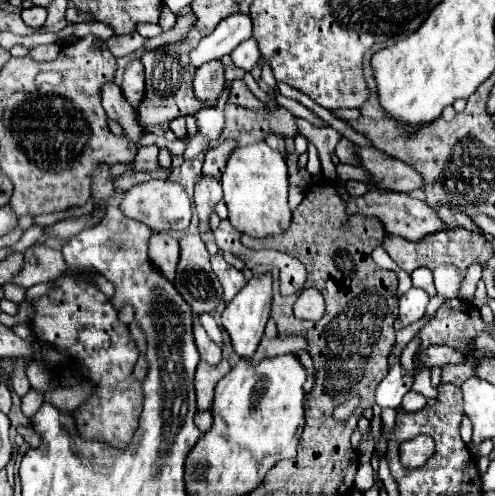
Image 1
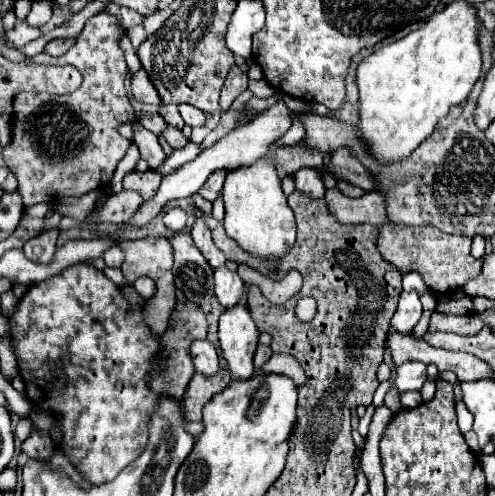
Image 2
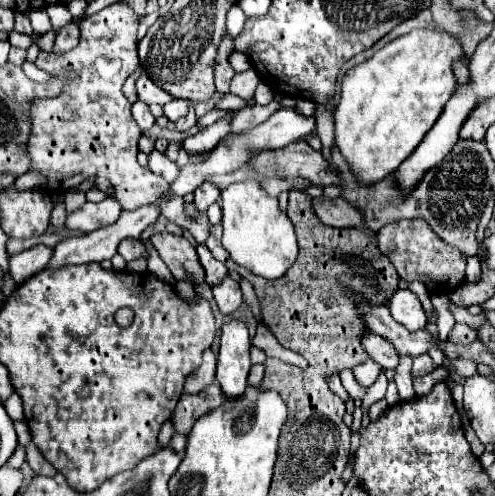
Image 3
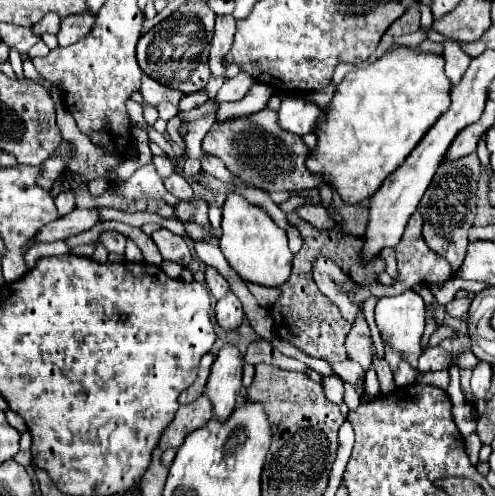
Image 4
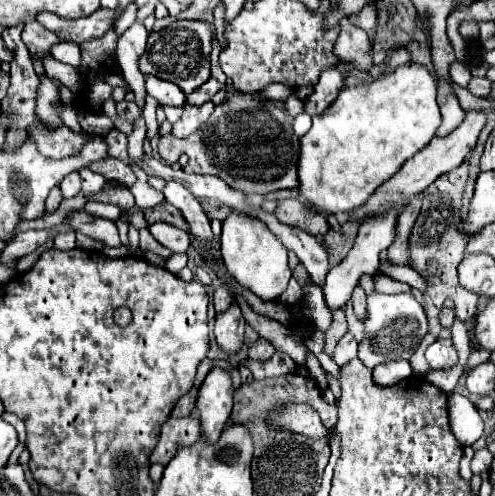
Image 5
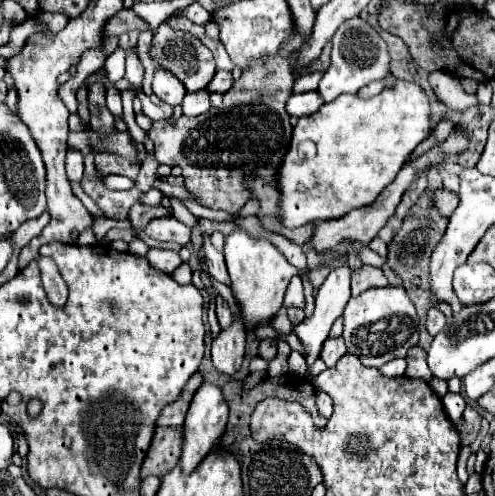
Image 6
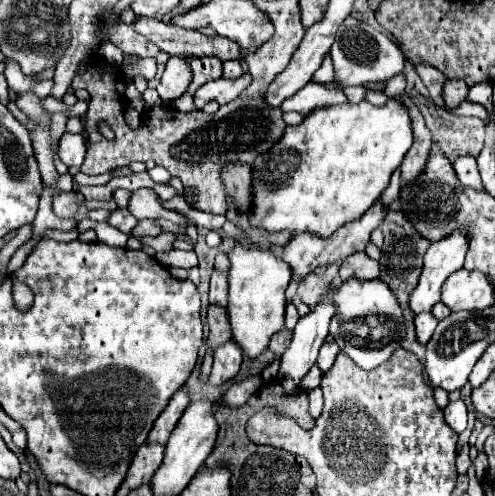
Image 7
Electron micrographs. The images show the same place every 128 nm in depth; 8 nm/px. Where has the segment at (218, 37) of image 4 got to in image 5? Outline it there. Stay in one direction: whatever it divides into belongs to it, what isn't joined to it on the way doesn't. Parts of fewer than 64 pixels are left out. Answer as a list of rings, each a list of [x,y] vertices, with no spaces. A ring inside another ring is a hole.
[[[218,4],[214,8],[214,24],[216,24],[216,32],[218,32],[218,40],[220,40],[220,44],[224,46],[224,6],[222,4]]]

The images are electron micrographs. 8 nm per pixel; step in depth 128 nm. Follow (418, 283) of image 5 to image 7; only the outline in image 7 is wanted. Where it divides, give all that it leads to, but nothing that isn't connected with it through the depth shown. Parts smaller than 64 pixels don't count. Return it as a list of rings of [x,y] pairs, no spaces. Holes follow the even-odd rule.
[[[236,244],[234,250],[228,254],[232,268],[228,274],[230,294],[228,294],[228,320],[232,326],[232,340],[240,344],[240,350],[246,358],[254,360],[264,354],[268,348],[268,342],[272,334],[276,334],[284,326],[284,290],[290,284],[292,270],[284,260],[276,258],[270,250],[258,250],[258,248],[246,248],[242,244]]]

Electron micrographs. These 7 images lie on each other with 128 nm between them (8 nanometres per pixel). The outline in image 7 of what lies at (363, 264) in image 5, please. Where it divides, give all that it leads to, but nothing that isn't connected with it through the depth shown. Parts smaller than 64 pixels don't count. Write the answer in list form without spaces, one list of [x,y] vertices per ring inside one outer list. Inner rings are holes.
[[[326,296],[312,314],[300,318],[300,322],[294,328],[294,338],[288,346],[288,350],[282,354],[278,376],[284,392],[290,392],[292,388],[300,386],[300,380],[310,370],[310,366],[316,362],[318,350],[324,344],[324,338],[328,336],[328,324],[334,316],[334,306],[330,302],[330,296]]]

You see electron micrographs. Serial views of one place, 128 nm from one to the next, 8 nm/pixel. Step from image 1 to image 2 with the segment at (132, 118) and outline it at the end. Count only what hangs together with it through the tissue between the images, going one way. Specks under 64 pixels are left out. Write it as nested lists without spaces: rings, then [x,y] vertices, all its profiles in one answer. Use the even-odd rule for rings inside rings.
[[[134,122],[134,142],[138,144],[140,156],[148,162],[150,170],[158,170],[164,164],[166,154],[162,150],[158,138],[152,132],[148,132],[146,128],[142,128],[138,122]]]

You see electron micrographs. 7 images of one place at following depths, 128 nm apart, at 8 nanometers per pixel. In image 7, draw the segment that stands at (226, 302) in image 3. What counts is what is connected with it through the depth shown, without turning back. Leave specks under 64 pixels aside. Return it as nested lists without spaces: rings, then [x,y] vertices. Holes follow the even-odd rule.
[[[228,340],[224,346],[220,346],[214,352],[214,366],[210,372],[210,386],[222,386],[228,380],[232,380],[242,364],[242,350],[234,340]]]

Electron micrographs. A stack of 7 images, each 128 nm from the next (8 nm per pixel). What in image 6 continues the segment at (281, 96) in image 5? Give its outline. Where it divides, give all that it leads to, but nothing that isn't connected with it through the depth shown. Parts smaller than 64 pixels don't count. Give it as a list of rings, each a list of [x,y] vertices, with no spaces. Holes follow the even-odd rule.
[[[314,72],[314,74],[308,74],[308,76],[302,76],[296,80],[294,84],[294,92],[308,92],[308,90],[316,90],[318,88],[318,82],[322,78],[324,72]]]

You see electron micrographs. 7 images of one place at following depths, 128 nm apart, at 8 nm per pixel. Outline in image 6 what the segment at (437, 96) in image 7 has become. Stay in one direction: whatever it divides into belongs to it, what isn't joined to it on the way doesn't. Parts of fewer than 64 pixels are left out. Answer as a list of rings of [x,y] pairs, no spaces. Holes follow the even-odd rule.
[[[442,70],[432,72],[428,76],[428,82],[430,82],[434,94],[438,96],[438,100],[442,100],[442,104],[446,104],[452,110],[462,112],[462,110],[478,104],[476,94],[466,94],[460,86],[460,80],[450,72],[442,72]]]

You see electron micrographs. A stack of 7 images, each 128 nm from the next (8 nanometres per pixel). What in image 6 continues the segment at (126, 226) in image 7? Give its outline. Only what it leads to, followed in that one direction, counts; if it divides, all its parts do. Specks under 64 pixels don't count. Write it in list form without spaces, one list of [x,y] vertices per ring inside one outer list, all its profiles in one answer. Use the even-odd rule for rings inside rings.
[[[134,204],[128,212],[128,222],[140,230],[144,228],[152,218],[160,218],[160,216],[166,216],[168,210],[164,206],[156,206],[156,208],[150,208],[150,206],[144,206],[144,204]]]

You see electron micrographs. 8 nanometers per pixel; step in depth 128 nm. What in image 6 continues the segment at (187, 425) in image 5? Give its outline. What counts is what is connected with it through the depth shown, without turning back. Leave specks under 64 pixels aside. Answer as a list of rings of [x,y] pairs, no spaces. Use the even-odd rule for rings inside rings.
[[[156,428],[150,452],[144,458],[144,464],[140,468],[142,478],[146,476],[158,476],[162,478],[166,472],[170,472],[180,458],[180,446],[182,446],[182,430],[180,428]]]

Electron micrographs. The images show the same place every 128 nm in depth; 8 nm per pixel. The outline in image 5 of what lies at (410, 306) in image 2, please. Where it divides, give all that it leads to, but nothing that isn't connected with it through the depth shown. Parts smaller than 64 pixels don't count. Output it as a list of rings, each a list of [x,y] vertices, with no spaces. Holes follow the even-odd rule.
[[[370,292],[366,302],[368,304],[366,304],[364,332],[366,332],[366,340],[370,342],[370,346],[358,344],[358,358],[364,362],[364,366],[372,370],[374,366],[390,362],[390,360],[410,360],[420,340],[428,332],[426,314],[420,302],[410,292],[400,292],[400,294]]]

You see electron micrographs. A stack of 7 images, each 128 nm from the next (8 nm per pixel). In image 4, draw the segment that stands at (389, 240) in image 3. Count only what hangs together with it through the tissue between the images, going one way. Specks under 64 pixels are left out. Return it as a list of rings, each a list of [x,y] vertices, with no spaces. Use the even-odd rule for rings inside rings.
[[[414,212],[410,216],[410,220],[406,224],[406,230],[404,230],[404,236],[402,236],[400,244],[394,250],[396,250],[396,260],[398,260],[398,276],[392,278],[392,284],[387,286],[379,281],[373,281],[370,284],[356,284],[358,292],[354,292],[350,296],[354,302],[366,300],[366,294],[372,294],[374,298],[382,298],[382,296],[388,296],[388,294],[400,294],[400,292],[412,288],[414,284],[430,284],[430,282],[436,284],[436,282],[444,282],[452,276],[450,264],[426,246],[424,238],[422,238],[422,216],[420,216],[420,212]]]

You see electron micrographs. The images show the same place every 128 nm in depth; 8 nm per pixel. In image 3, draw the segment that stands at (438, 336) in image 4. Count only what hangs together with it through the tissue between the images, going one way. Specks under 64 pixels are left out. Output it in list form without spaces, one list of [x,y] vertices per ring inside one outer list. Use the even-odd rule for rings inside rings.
[[[454,324],[450,334],[448,334],[448,341],[454,344],[467,345],[475,340],[477,340],[477,331],[466,324]]]

